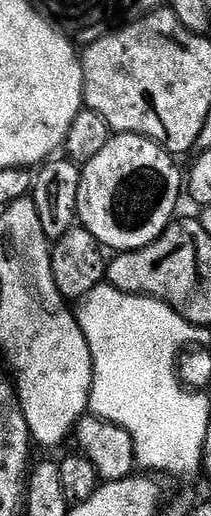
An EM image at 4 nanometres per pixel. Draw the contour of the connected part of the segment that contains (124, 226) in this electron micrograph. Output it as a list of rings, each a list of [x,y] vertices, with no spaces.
[[[124,134],[114,135],[105,146],[103,150],[87,161],[86,164],[80,169],[81,181],[78,188],[78,200],[77,200],[77,216],[79,217],[80,227],[85,228],[92,234],[95,239],[101,244],[101,247],[105,250],[110,250],[114,253],[130,252],[131,250],[139,250],[143,246],[147,246],[151,242],[155,242],[162,234],[165,233],[166,228],[173,223],[176,214],[175,210],[179,202],[179,194],[183,192],[183,172],[180,172],[178,166],[175,164],[176,160],[170,153],[166,152],[161,145],[156,144],[154,140],[149,140],[146,136],[126,136]]]

